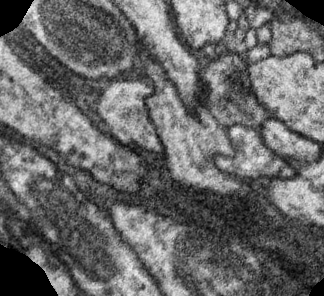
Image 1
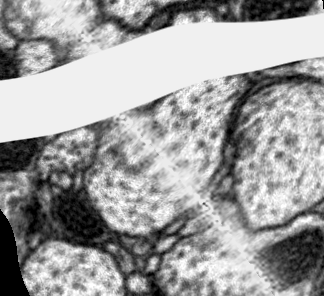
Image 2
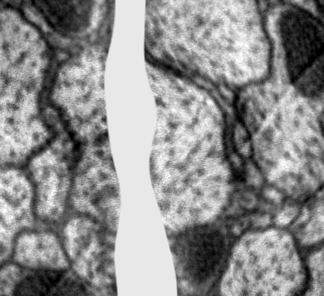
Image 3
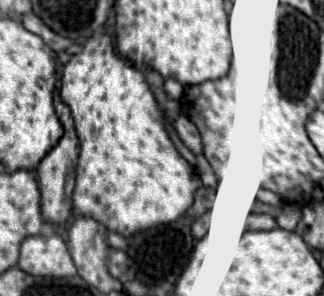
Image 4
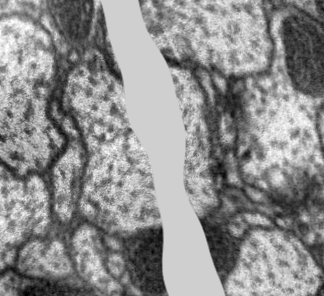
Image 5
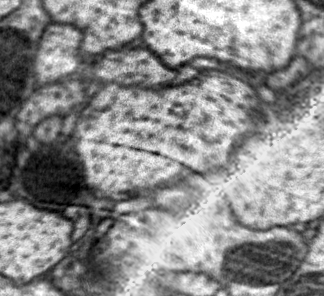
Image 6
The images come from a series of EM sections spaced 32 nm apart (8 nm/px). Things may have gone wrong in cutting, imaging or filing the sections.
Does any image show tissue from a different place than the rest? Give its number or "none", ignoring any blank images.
1

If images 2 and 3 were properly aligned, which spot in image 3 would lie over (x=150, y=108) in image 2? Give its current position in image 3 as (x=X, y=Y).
(x=77, y=144)

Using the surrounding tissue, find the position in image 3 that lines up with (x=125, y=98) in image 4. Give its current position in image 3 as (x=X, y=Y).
(x=189, y=103)

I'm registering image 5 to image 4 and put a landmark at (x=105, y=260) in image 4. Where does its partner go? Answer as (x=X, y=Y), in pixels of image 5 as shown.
(x=107, y=261)

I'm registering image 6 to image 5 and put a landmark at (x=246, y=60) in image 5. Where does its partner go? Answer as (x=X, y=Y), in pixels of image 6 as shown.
(x=242, y=201)

